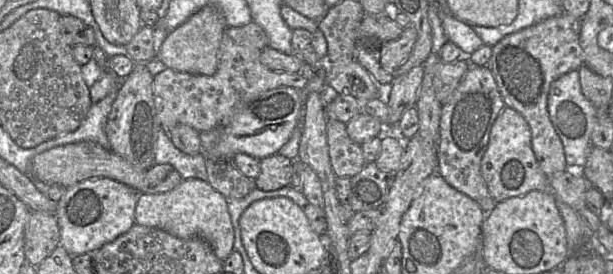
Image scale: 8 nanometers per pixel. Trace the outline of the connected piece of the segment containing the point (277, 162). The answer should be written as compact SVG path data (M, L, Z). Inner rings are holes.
M274 154L260 160L260 173L255 179L255 186L262 191L275 191L288 186L291 175L292 161Z

